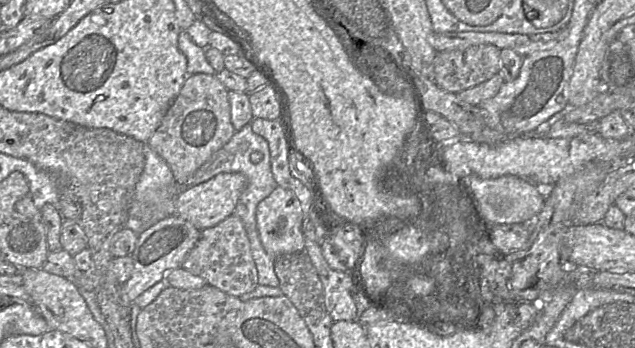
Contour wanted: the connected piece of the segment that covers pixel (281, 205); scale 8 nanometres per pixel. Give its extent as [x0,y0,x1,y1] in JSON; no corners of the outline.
[256,186,305,257]

